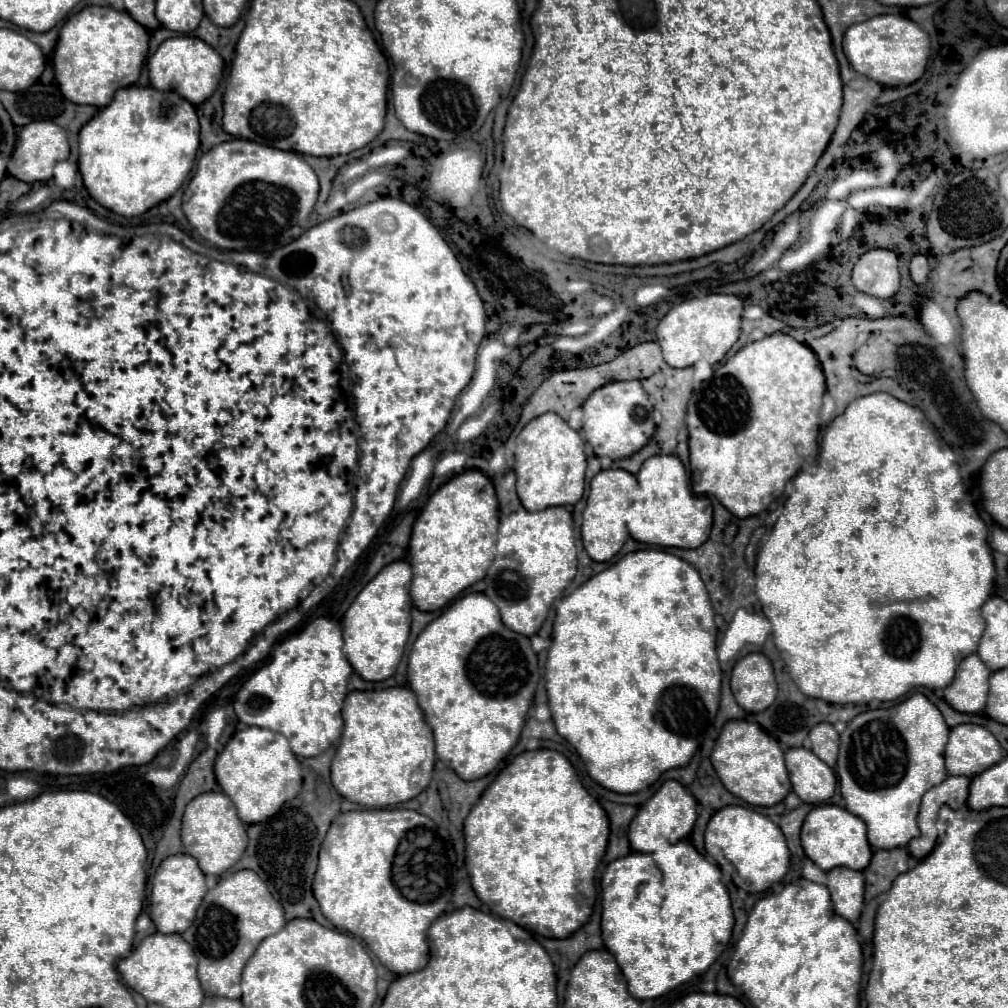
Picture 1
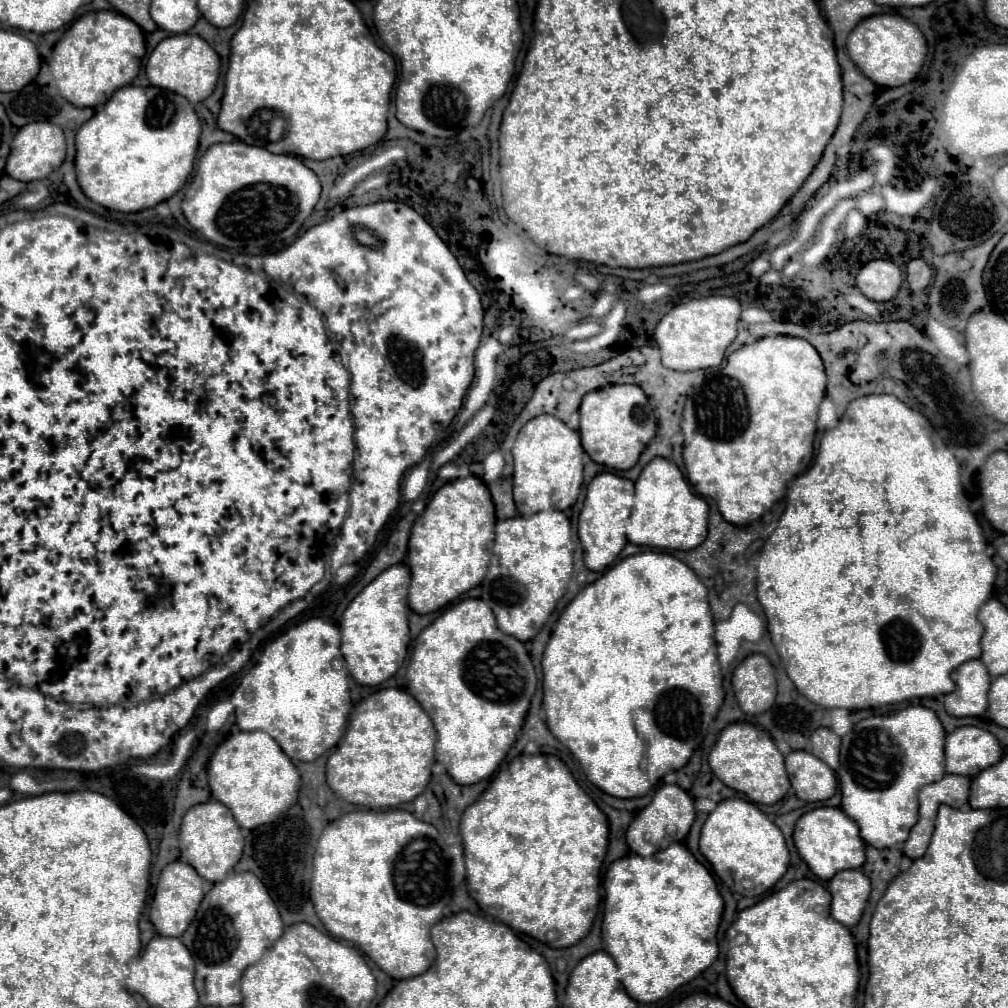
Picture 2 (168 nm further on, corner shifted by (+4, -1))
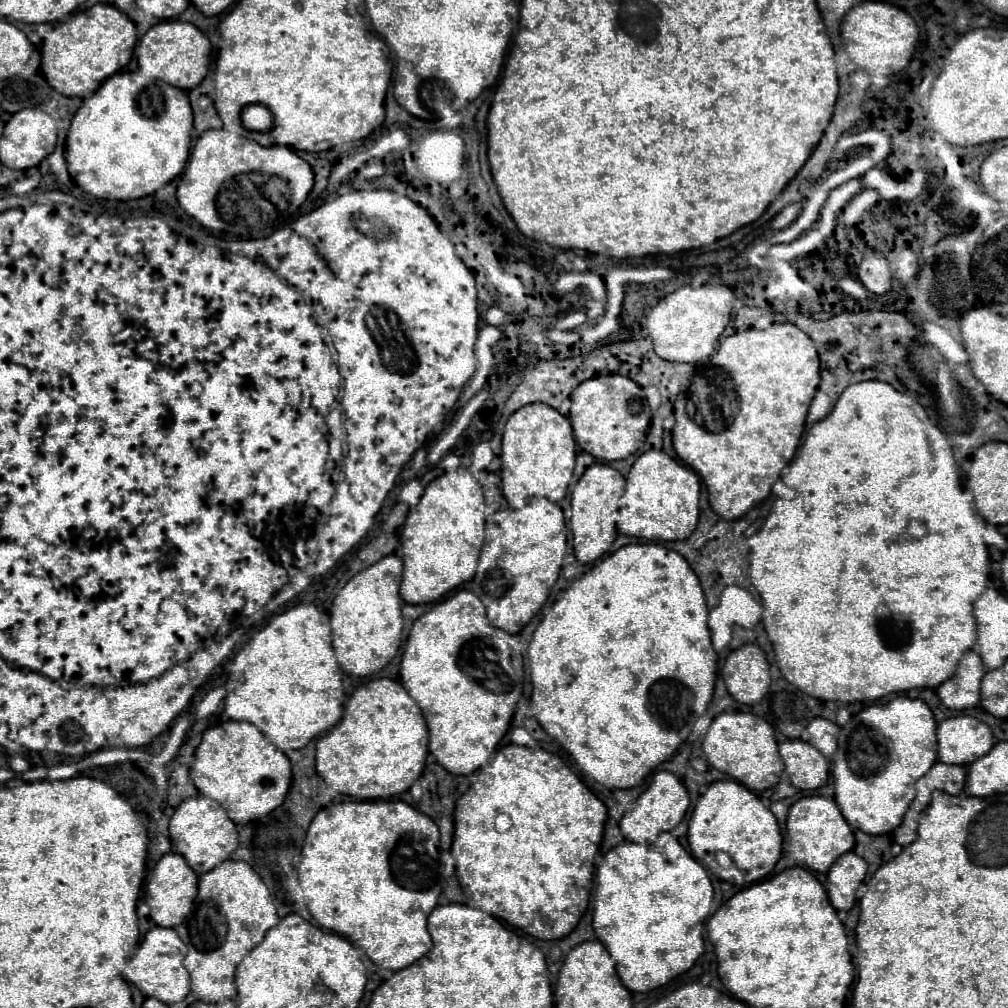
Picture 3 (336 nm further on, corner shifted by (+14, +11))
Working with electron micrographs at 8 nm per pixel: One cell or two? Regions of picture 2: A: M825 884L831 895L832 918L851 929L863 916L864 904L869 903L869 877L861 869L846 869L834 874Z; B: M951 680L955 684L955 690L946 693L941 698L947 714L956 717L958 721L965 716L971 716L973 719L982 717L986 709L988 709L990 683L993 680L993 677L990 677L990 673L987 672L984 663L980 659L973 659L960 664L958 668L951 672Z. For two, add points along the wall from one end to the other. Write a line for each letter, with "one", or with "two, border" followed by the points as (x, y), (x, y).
A: one
B: one

